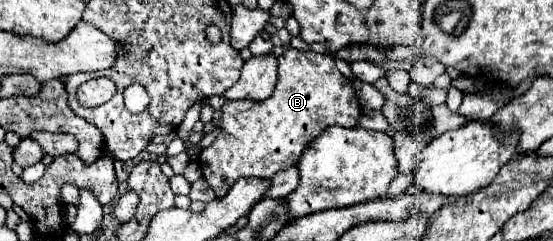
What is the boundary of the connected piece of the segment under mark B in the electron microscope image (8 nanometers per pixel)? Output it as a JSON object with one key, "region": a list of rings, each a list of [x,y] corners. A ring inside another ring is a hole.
{"region":[[[290,45],[278,57],[278,83],[264,101],[226,101],[222,105],[222,131],[216,141],[200,151],[198,163],[216,197],[224,197],[240,177],[272,179],[278,171],[298,163],[304,149],[326,127],[356,127],[362,109],[354,85],[336,69],[332,55],[312,49],[298,51]]]}

